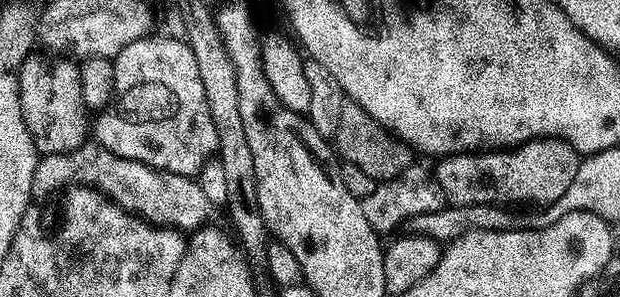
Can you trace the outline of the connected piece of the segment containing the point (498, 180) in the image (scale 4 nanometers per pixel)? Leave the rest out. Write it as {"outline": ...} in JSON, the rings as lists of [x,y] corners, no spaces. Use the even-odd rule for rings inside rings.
{"outline":[[[541,137],[526,141],[514,149],[484,153],[457,153],[441,158],[433,166],[434,178],[440,183],[447,202],[460,207],[501,205],[503,207],[545,207],[556,203],[576,179],[580,155],[567,141]]]}

